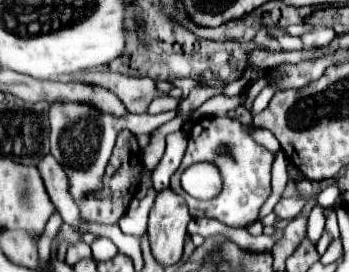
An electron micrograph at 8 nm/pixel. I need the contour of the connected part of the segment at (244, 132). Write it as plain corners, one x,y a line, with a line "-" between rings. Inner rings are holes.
213,116
203,118
193,124
189,134
189,146
185,152
185,158
179,166
179,170
171,176
171,188
175,192
181,192
181,196
187,200
189,214
193,218
213,218
219,222
225,222
235,228
247,228
257,220
259,208
271,194
271,166
275,156
261,144
257,144
251,136
251,130
255,126
245,126
237,118
231,116
-
197,162
213,162
219,166
223,176
223,190
217,198
211,202
195,200
181,188
181,174

